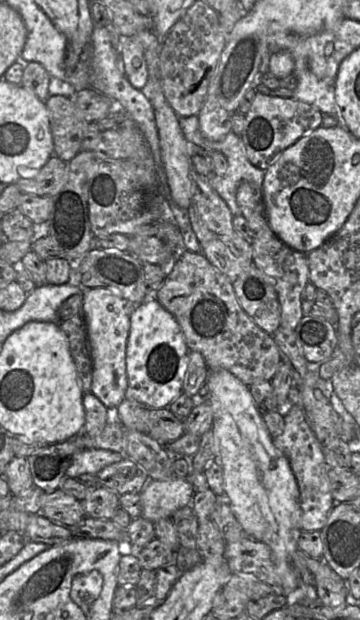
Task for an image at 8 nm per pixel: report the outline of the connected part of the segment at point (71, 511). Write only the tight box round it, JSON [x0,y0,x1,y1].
[41,488,87,528]

